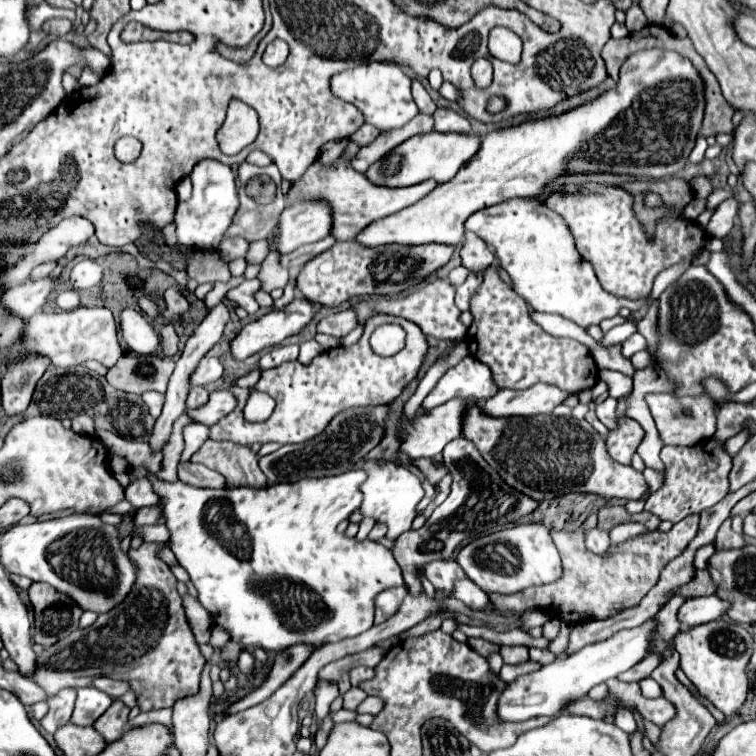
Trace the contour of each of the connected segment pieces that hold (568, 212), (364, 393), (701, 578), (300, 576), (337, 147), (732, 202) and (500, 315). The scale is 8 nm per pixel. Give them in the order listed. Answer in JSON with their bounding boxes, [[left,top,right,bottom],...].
[[547,184,709,300],[209,314,429,446],[671,568,715,598],[147,470,403,652],[319,138,349,164],[707,198,739,238],[467,268,599,394]]

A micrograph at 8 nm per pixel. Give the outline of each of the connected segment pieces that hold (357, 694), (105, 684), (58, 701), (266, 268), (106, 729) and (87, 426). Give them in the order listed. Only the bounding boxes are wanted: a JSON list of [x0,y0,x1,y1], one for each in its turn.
[[343,688,367,710],[93,676,131,698],[41,690,75,734],[259,248,289,292],[93,700,129,742],[71,414,95,434]]

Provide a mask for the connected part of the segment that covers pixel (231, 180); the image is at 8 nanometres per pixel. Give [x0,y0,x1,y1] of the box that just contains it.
[175,160,239,250]

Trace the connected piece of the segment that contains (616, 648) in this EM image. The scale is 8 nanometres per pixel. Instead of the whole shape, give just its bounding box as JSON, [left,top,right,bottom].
[499,618,659,722]

